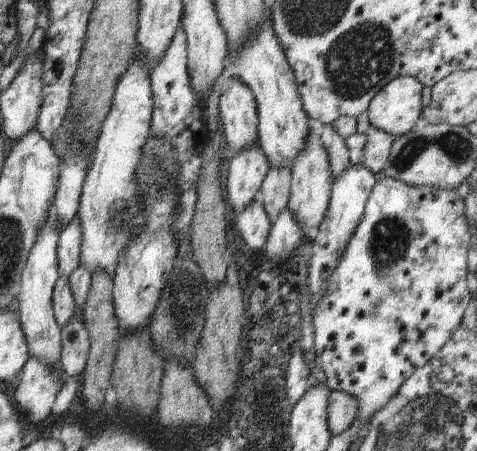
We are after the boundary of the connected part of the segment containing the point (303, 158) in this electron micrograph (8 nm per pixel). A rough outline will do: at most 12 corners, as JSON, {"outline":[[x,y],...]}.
{"outline":[[311,128],[291,171],[286,208],[308,240],[325,218],[334,183]]}

